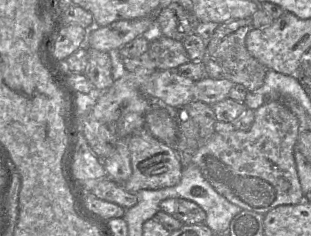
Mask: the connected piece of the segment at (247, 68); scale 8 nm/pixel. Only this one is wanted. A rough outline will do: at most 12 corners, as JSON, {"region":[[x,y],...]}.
{"region":[[252,18],[218,25],[207,58],[253,92],[268,71],[246,48]]}

